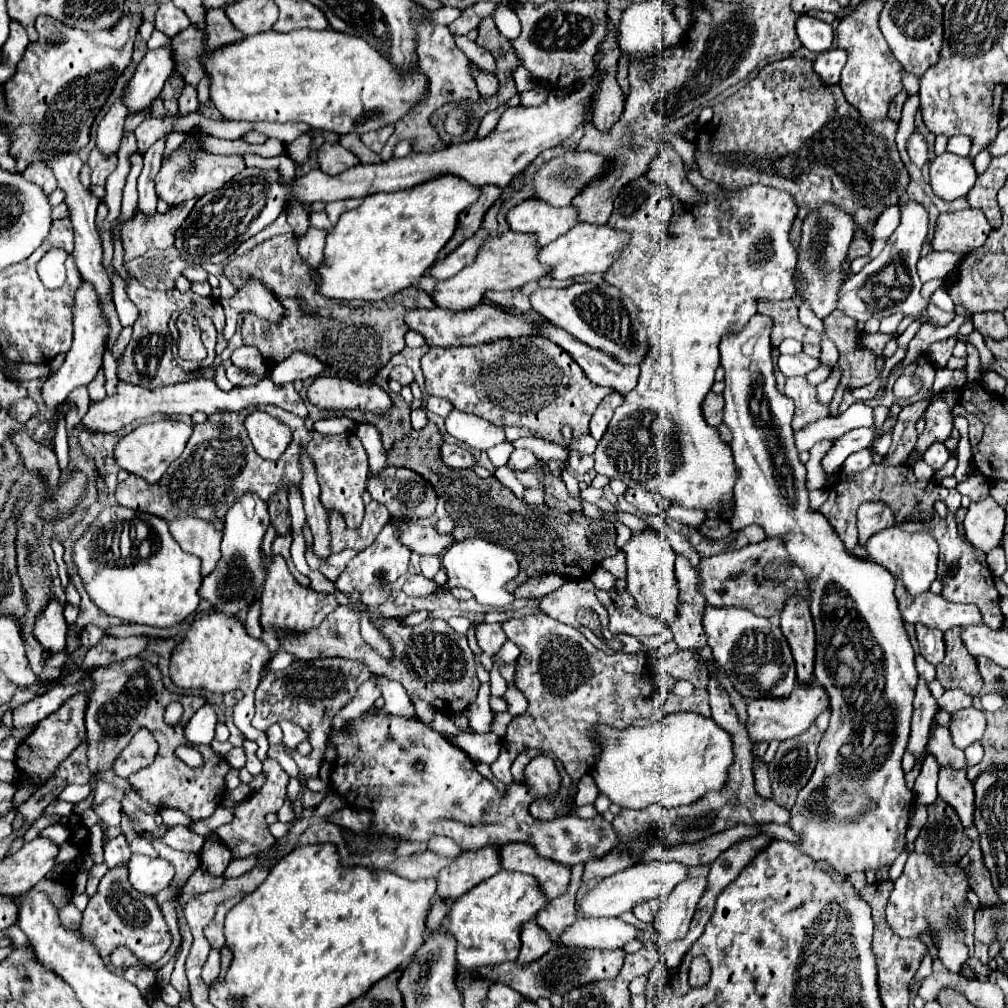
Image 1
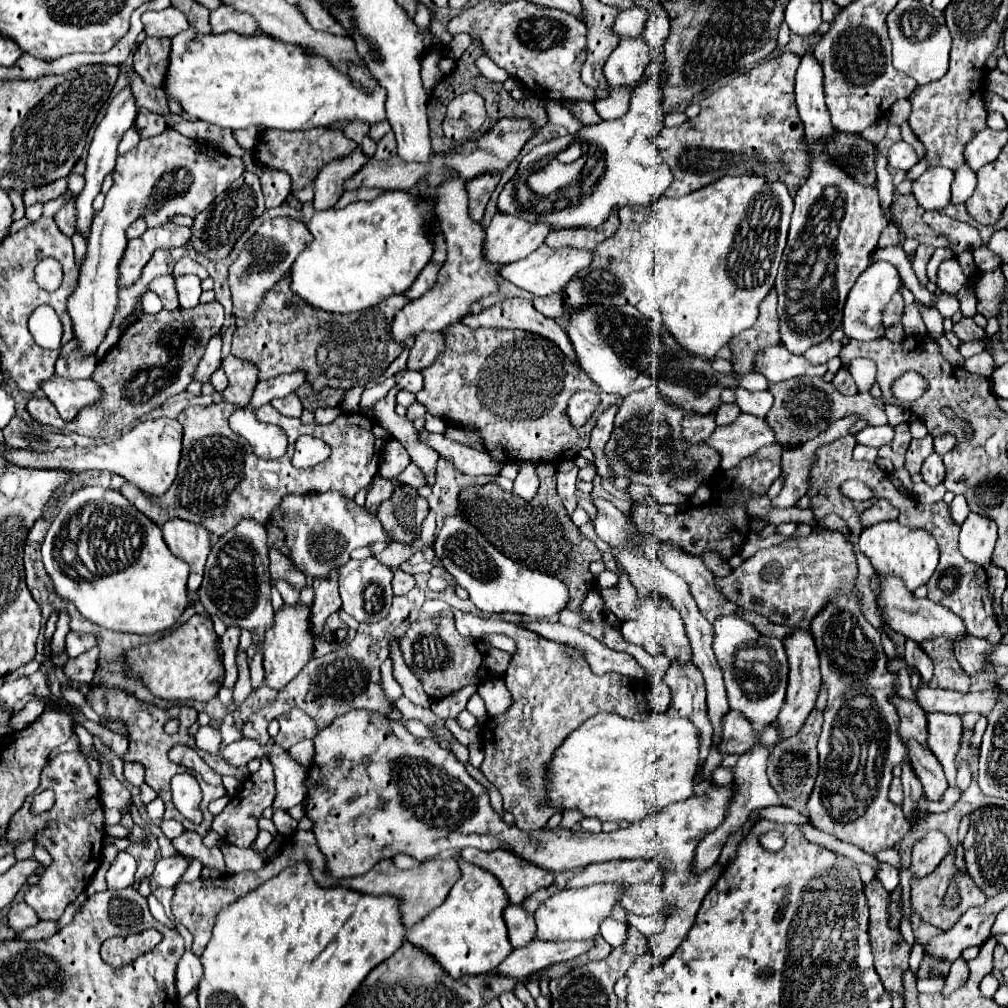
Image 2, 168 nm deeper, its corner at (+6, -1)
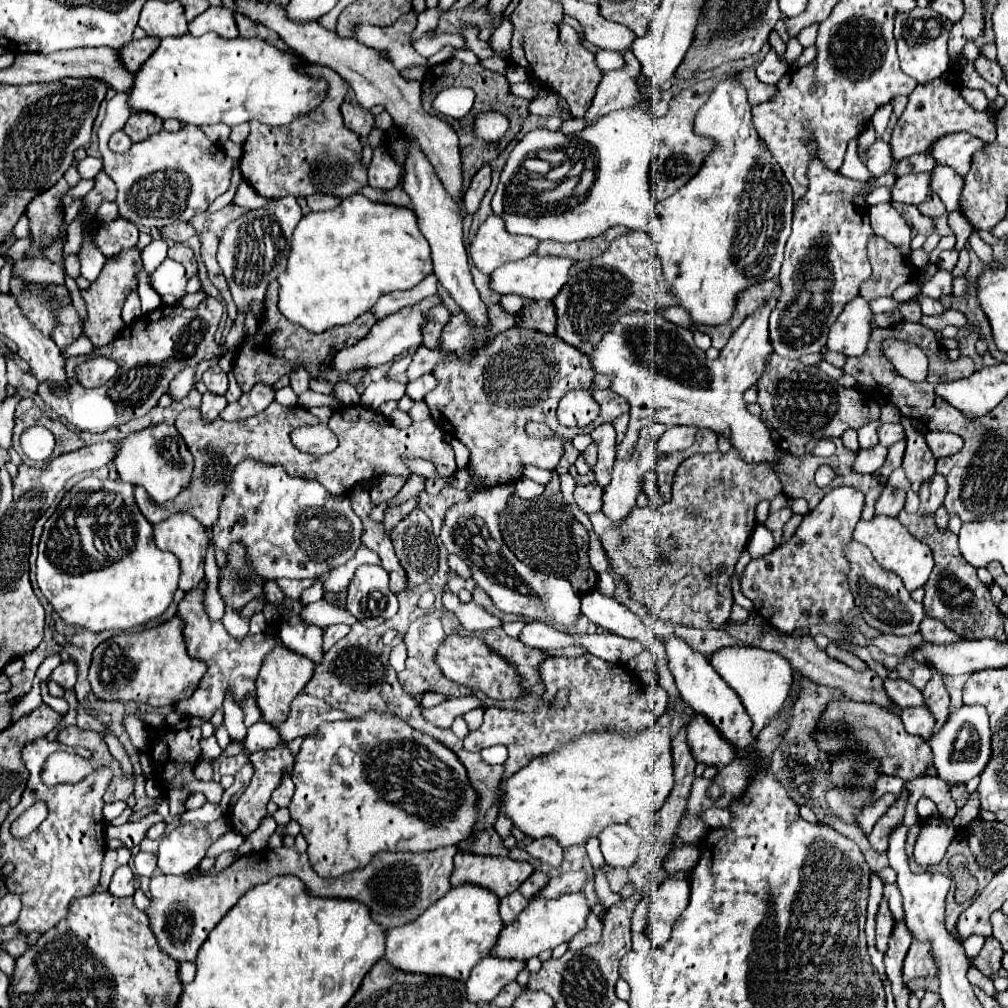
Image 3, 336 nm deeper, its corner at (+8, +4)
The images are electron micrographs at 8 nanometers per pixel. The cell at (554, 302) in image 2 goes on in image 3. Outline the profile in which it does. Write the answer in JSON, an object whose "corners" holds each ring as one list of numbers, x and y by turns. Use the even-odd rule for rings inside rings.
{"corners":[[505,295,499,299,499,305,505,313,517,313,523,309,523,305,529,303,527,299,517,299,517,295]]}

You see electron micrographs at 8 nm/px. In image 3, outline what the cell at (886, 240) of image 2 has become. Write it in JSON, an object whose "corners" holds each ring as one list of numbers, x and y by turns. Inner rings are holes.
{"corners":[[873,235,869,239,867,255,869,255,873,273,861,285,859,295,865,297,868,302,877,297,891,297,891,293,899,285,908,283,915,275,913,265,903,261,903,255,879,235]]}

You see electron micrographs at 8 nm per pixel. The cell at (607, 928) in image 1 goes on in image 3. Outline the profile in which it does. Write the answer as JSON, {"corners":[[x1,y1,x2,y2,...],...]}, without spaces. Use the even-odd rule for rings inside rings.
{"corners":[[491,955,481,959,471,971,471,979,465,983,467,999,471,1003,491,1003,507,983,517,979,523,967,525,963,517,959,495,959]]}

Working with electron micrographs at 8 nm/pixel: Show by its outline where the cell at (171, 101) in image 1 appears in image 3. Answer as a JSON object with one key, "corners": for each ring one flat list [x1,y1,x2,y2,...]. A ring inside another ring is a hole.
{"corners":[[131,115,129,121,125,123,123,131,131,137,133,143,145,141,147,137,161,131,161,119,155,115]]}

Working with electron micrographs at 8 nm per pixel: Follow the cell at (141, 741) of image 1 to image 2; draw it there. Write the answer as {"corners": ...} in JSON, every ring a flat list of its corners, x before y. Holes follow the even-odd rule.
{"corners":[[127,762,125,770,123,770,125,780,131,782,133,786,141,786,143,784,143,770,145,770,145,766,141,766,139,762]]}

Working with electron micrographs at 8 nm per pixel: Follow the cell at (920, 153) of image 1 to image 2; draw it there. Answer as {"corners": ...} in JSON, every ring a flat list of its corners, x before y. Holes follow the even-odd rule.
{"corners":[[897,142,889,148,889,166,891,168,901,168,901,170,909,170,917,164,917,154,915,150,907,144,907,142]]}

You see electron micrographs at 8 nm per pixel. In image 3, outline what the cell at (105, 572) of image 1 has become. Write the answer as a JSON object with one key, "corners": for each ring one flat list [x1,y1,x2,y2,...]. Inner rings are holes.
{"corners":[[93,475,81,479,65,493,43,527,37,557,37,585,43,597,65,623,89,631,125,631,159,617,173,599,181,567,175,555,155,547,151,531,153,527,143,519,143,513,133,499,131,485,113,479,97,479]]}

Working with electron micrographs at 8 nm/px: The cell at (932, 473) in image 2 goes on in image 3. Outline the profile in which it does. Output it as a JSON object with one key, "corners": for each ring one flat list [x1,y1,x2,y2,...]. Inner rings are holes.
{"corners":[[935,475,935,479,931,479,931,483,923,483,923,487,919,489,919,515,927,517,927,515,935,515,935,511,941,507,943,499,947,493,947,485,943,481,943,475]]}

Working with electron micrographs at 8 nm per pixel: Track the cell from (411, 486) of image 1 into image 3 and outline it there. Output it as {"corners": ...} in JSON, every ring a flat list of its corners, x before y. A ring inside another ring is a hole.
{"corners":[[413,509,395,525,391,541,407,573,405,591,427,583,439,569,439,547,433,537,431,519,421,509]]}

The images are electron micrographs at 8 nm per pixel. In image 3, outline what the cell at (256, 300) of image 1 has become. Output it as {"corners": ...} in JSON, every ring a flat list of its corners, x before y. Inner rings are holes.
{"corners":[[193,367,183,369,183,371,171,381,167,395,169,395,173,401,181,401,181,399,193,389,193,375,195,375,195,369,193,369]]}

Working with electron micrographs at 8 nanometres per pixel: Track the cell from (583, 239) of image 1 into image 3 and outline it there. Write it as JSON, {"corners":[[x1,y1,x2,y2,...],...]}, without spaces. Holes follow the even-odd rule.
{"corners":[[529,255,527,259,515,261,515,263,505,263,503,267,495,269,491,273,489,279,489,287,491,291,499,293,499,295,519,295,531,301,539,301,539,299,553,299,559,289,567,283,567,273,571,267,571,259,547,259,547,257,537,257,537,255]]}

